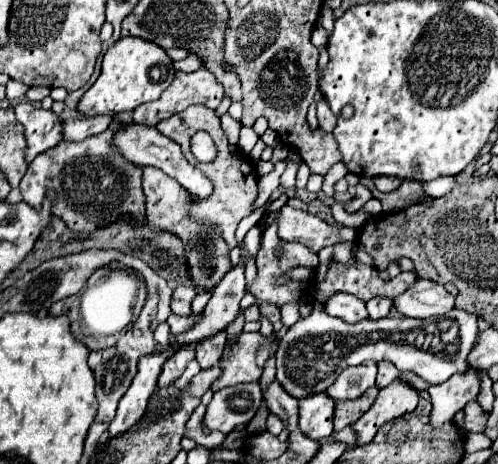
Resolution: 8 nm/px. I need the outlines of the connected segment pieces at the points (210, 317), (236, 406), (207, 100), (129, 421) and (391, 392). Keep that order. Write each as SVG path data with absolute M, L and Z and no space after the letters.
M244 259L224 275L220 285L214 289L212 299L208 301L204 309L204 319L190 329L188 333L180 335L176 339L176 345L188 345L188 343L198 343L206 337L212 337L214 333L226 329L234 317L238 315L240 309L240 299L246 293L246 281L244 281Z
M242 383L234 385L232 389L220 389L214 393L206 415L204 425L210 431L230 433L238 425L246 425L256 409L260 407L260 385L258 383Z
M200 67L194 73L176 71L172 85L162 93L160 99L144 103L134 109L134 121L144 125L156 125L162 119L168 119L188 105L208 105L216 109L224 97L224 87L212 71Z
M154 353L154 355L140 359L138 373L136 373L130 389L120 399L116 417L110 423L110 439L122 437L132 427L140 425L140 421L146 413L146 407L148 407L148 399L152 397L152 393L158 387L158 377L160 377L160 369L162 369L164 361L166 361L166 353Z
M396 379L384 389L380 389L374 405L354 423L354 429L358 431L358 445L372 441L380 425L416 409L416 405L418 389L402 379Z

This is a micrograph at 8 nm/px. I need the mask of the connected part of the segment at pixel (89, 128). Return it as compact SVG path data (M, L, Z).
M96 115L96 117L74 117L64 121L64 139L80 141L88 135L98 135L108 129L114 121L112 115Z

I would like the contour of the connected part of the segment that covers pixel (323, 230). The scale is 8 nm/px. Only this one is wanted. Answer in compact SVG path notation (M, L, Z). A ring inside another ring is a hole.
M288 205L282 207L278 233L286 241L302 243L312 253L318 253L320 249L324 249L328 245L334 245L338 241L352 239L352 229L350 227L340 227L336 223L330 225L316 215L310 215L302 209L292 209Z

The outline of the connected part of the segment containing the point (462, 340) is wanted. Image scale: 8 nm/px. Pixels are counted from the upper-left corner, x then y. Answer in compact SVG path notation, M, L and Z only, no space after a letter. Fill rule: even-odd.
M316 305L310 317L298 321L280 339L276 353L276 379L292 397L306 397L326 391L336 377L350 365L360 365L368 359L390 361L400 371L418 373L428 385L438 385L456 373L466 373L468 353L478 335L478 315L464 309L452 309L444 317L428 319L366 319L346 323L340 317L330 317ZM398 335L416 335L414 343L400 341Z

